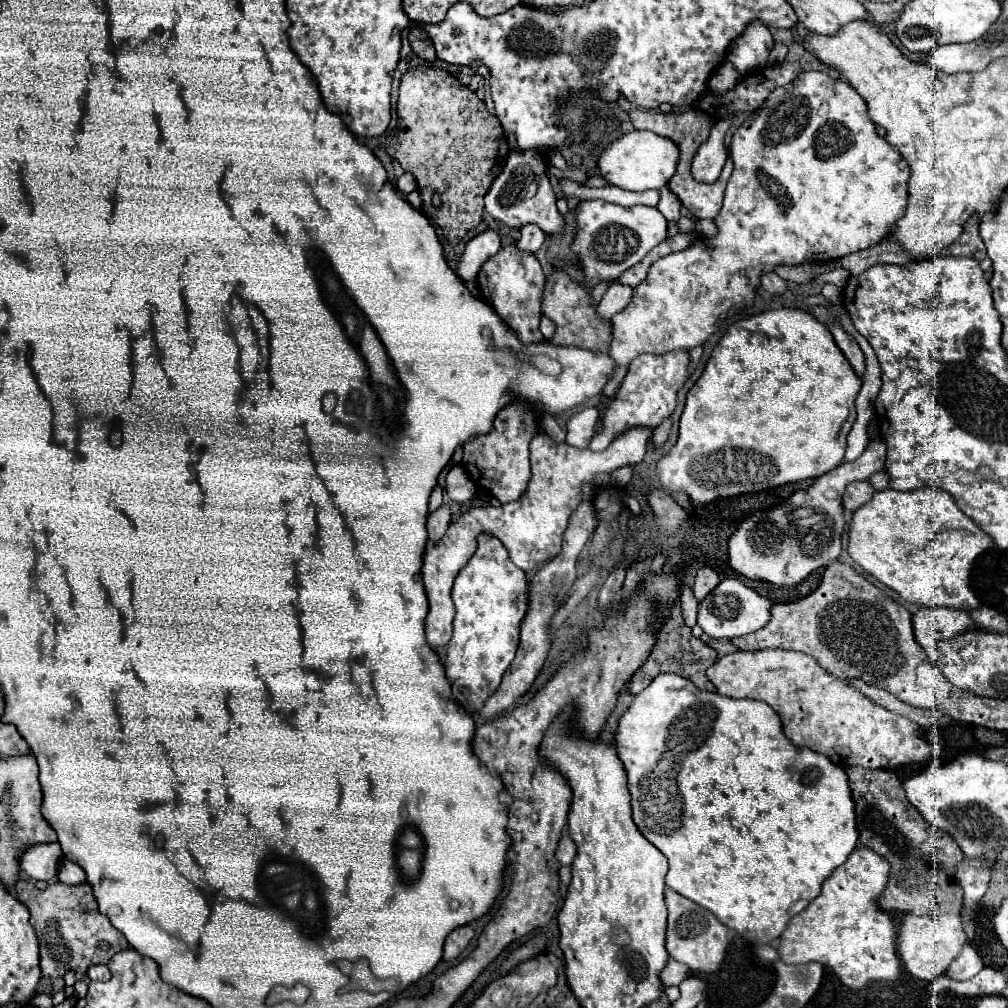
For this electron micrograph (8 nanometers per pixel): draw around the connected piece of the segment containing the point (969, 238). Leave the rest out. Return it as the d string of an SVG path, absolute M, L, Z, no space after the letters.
M976 216L970 218L970 222L966 222L960 240L954 242L948 248L948 254L970 256L970 258L978 260L980 264L984 264L984 260L986 260L986 248L984 248L984 242L980 238L980 232L978 232L978 218Z

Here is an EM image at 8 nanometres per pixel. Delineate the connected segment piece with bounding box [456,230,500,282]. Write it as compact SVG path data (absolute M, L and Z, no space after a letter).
M486 230L486 232L482 232L482 234L474 236L474 238L466 244L466 248L464 248L464 252L462 252L460 260L458 260L458 266L456 266L458 276L460 276L464 282L476 280L478 272L482 270L482 266L484 266L498 250L500 250L500 236L498 236L498 232Z

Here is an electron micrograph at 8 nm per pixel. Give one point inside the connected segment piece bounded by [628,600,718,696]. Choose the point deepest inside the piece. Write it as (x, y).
(675, 650)

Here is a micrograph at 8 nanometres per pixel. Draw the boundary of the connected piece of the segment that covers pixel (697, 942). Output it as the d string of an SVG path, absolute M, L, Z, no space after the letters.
M666 888L666 906L668 906L668 932L666 932L666 950L668 954L686 964L692 972L716 972L720 970L726 950L728 950L728 928L706 908L684 898L682 894Z

